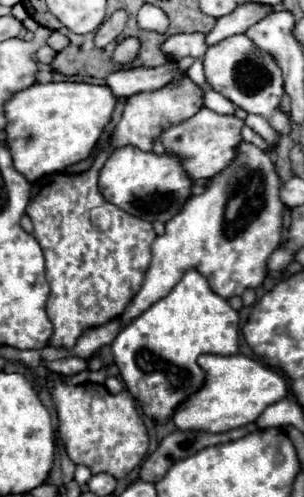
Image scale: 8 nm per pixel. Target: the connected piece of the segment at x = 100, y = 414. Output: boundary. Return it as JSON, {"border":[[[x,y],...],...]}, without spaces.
{"border":[[[49,372],[45,386],[51,394],[51,400],[59,418],[59,436],[75,464],[85,464],[93,474],[107,472],[113,478],[121,480],[131,470],[135,470],[147,454],[149,436],[147,428],[137,412],[135,398],[129,390],[119,394],[109,394],[103,384],[67,384],[61,374]]]}

